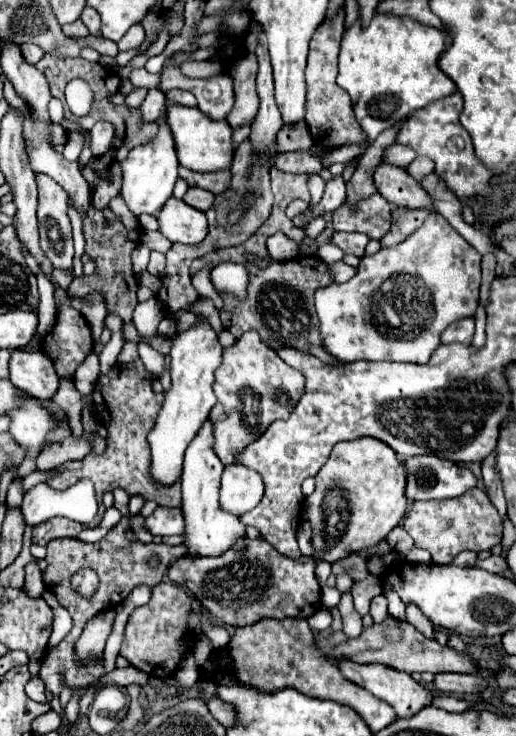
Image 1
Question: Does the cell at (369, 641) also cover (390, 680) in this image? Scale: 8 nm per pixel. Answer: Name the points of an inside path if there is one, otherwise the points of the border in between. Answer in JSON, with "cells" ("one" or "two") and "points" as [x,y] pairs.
{"cells":"two","points":[[336,663],[340,659],[349,659],[357,664],[380,664],[380,667],[393,668],[393,670],[406,672],[411,675]]}

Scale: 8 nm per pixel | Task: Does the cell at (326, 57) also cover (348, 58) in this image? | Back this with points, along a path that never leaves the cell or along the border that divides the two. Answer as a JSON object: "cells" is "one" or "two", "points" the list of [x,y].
{"cells":"two","points":[[346,30],[343,32],[340,43],[336,81],[351,97],[355,116],[367,136]]}

